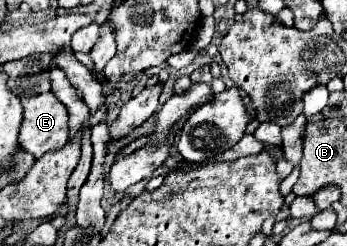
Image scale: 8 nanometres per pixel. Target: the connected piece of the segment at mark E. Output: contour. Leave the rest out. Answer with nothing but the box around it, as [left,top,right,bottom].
[21,91,69,159]

